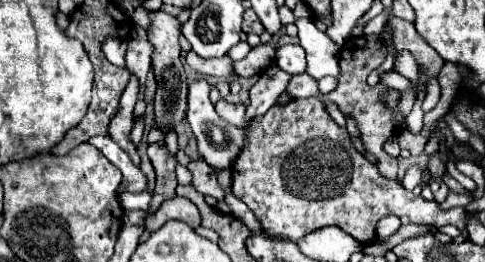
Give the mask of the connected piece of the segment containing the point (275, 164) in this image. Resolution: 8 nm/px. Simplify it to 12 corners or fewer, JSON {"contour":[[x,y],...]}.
{"contour":[[314,96],[272,106],[232,166],[268,236],[382,216],[466,228],[386,180]]}

